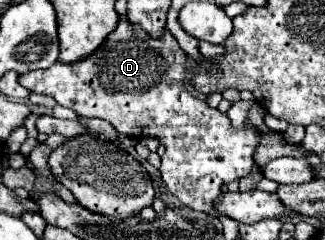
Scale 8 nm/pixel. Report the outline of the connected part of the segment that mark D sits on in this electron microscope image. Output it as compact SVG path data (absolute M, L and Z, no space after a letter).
M120 16L118 26L112 30L112 34L108 34L104 44L88 58L82 58L72 64L54 62L46 70L32 70L32 72L20 74L18 80L30 92L48 94L60 106L74 110L78 116L108 120L116 128L116 132L122 136L128 136L128 138L156 136L166 149L161 157L159 168L166 188L184 206L218 216L214 202L222 196L222 190L220 190L222 184L230 184L232 180L240 180L250 174L254 166L254 152L260 144L262 132L254 128L252 124L234 128L226 114L222 114L218 108L212 108L206 100L192 96L184 86L186 64L188 64L188 56L178 46L170 30L164 30L160 38L154 38L148 32L144 32L140 26L134 26L126 16Z

